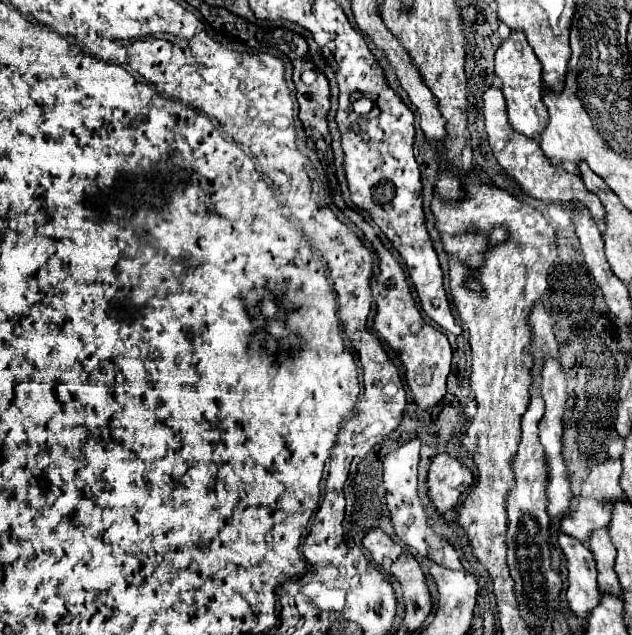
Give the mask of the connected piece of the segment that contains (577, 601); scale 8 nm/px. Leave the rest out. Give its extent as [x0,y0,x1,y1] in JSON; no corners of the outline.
[559,534,601,618]

